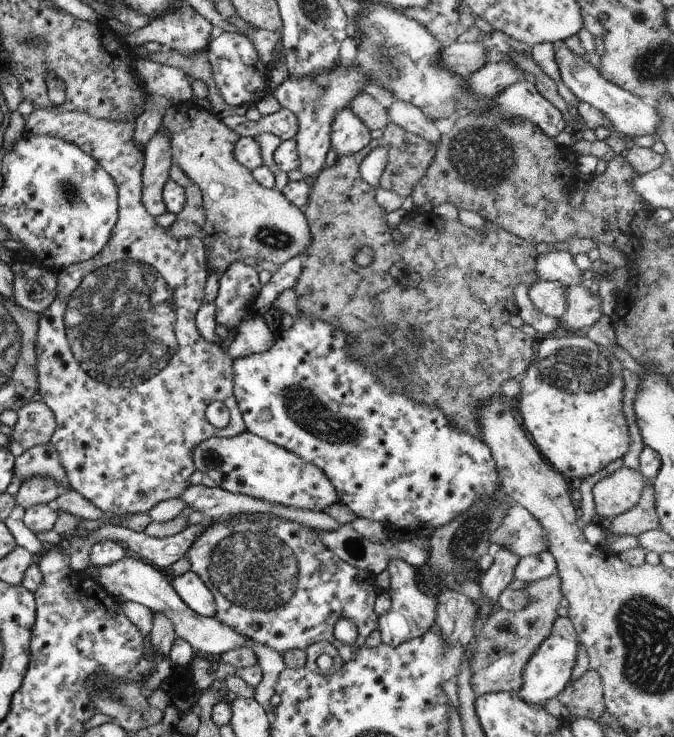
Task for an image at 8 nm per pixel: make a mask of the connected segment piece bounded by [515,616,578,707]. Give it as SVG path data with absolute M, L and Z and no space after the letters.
M557 616L550 628L549 636L541 642L526 662L522 674L521 688L515 694L525 702L540 707L542 707L542 702L547 699L556 698L564 689L564 686L568 684L571 668L573 668L575 662L577 642L576 632L571 621L567 617Z

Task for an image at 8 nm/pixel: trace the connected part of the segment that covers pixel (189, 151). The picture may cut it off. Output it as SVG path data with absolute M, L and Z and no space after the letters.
M187 100L185 102L179 103L178 105L169 105L162 112L160 126L166 131L168 141L170 142L171 164L177 166L177 168L180 168L183 171L183 174L187 176L191 182L194 182L197 185L197 188L199 188L201 193L205 222L203 223L201 230L197 233L197 237L201 239L201 242L204 244L206 255L210 254L210 258L206 259L207 272L208 267L210 266L214 270L213 273L215 273L217 276L221 276L227 264L235 260L241 260L241 258L245 258L245 256L247 256L247 258L263 259L264 261L269 261L270 263L280 266L284 262L287 262L287 260L289 260L289 258L292 256L301 253L305 254L306 248L308 247L310 241L310 232L302 210L299 210L299 208L293 206L277 189L268 189L262 187L258 182L255 182L252 174L235 160L235 157L232 153L232 148L235 144L235 141L239 137L229 127L226 127L215 114L212 114L212 112L209 110L206 111L199 109L199 107L191 102L191 100Z

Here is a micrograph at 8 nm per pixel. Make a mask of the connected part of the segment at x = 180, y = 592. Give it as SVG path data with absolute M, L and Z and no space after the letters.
M193 571L173 577L170 585L176 595L193 612L204 617L212 617L215 612L215 601L211 591L203 584L203 581Z

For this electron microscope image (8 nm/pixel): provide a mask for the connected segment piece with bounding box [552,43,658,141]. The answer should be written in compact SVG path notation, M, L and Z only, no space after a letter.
M552 43L555 64L563 84L578 98L581 103L594 106L603 113L612 124L612 131L621 133L628 141L635 136L658 134L658 114L654 104L633 96L630 92L606 81L582 56L577 56L564 44Z

